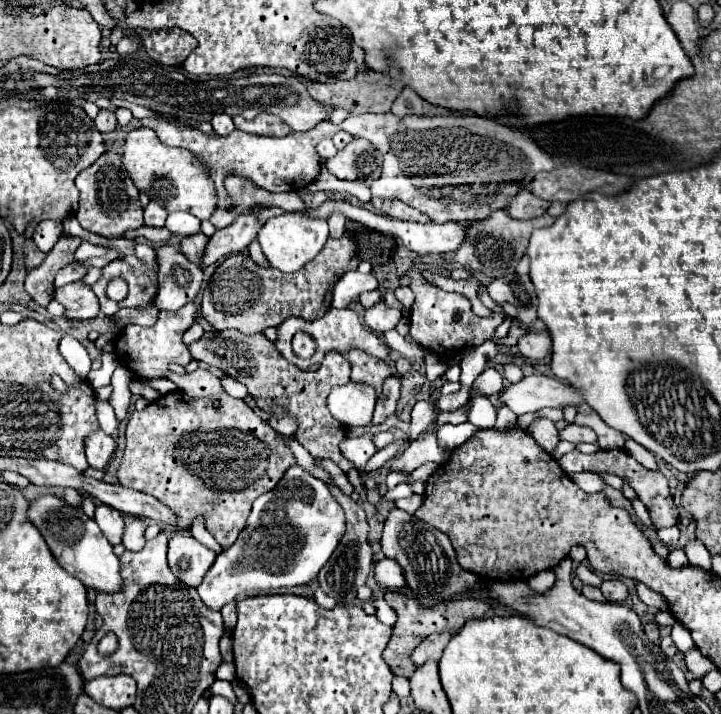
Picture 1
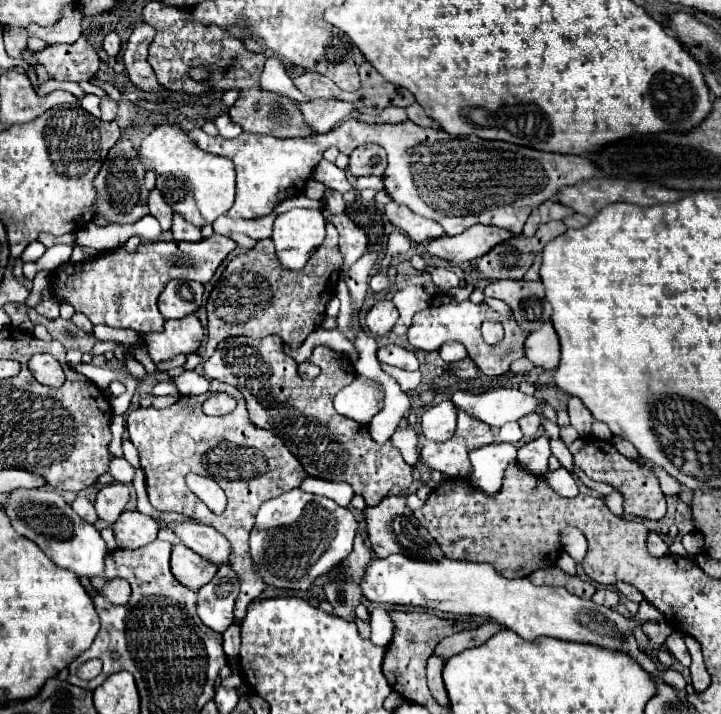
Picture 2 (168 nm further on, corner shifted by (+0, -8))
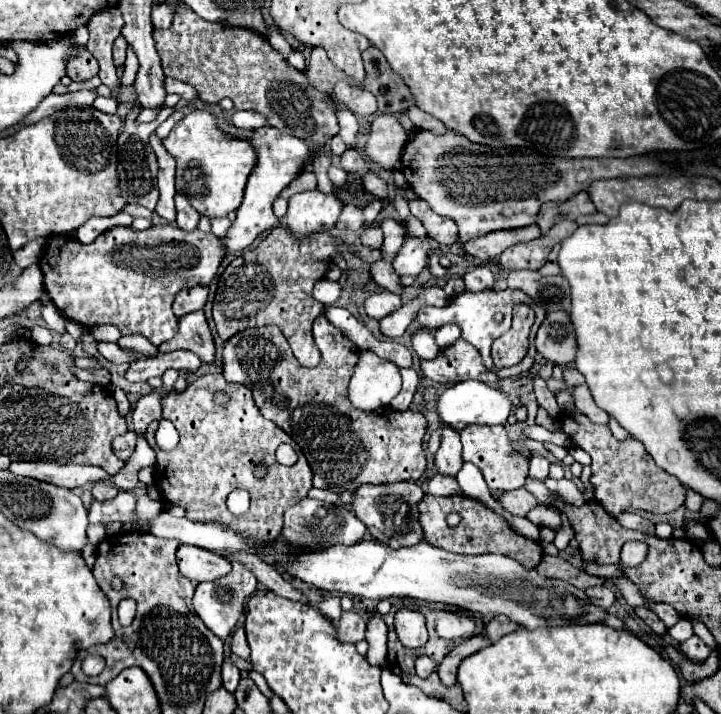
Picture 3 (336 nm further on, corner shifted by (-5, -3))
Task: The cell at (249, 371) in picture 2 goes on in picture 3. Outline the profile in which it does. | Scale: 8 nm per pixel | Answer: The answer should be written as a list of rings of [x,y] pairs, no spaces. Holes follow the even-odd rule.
[[[318,317],[314,321],[312,333],[315,343],[318,349],[320,349],[320,353],[322,353],[322,361],[320,361],[318,367],[312,367],[312,369],[302,367],[302,365],[296,361],[296,357],[292,355],[290,345],[288,345],[286,337],[282,335],[282,331],[280,331],[278,327],[274,327],[274,325],[266,325],[266,327],[258,327],[258,329],[246,329],[246,331],[242,331],[242,333],[230,337],[230,339],[224,343],[224,351],[222,351],[222,375],[224,375],[226,381],[246,385],[246,387],[254,393],[254,401],[256,401],[256,405],[258,405],[262,417],[274,421],[280,429],[284,429],[284,431],[300,445],[300,449],[302,449],[304,457],[308,459],[308,465],[310,465],[310,469],[312,469],[312,473],[314,473],[314,487],[342,493],[342,491],[356,491],[358,487],[362,487],[362,485],[366,485],[366,483],[370,483],[370,485],[382,485],[382,483],[396,483],[396,481],[418,481],[418,479],[422,477],[424,469],[426,469],[426,455],[424,455],[424,451],[422,451],[422,439],[424,439],[424,433],[426,433],[426,419],[424,419],[424,415],[418,413],[418,411],[398,413],[398,411],[392,411],[390,407],[382,407],[382,409],[376,409],[376,411],[370,411],[370,413],[360,411],[360,409],[354,409],[354,407],[350,405],[348,397],[346,397],[346,389],[348,389],[348,381],[350,381],[352,373],[354,373],[354,367],[356,367],[360,349],[358,349],[346,335],[342,335],[342,331],[338,331],[326,317]]]

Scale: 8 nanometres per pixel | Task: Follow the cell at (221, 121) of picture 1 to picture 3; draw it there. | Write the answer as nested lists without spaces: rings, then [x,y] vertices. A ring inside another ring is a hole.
[[[234,111],[230,121],[232,121],[232,125],[236,125],[240,129],[258,129],[258,127],[266,125],[266,119],[252,111]]]

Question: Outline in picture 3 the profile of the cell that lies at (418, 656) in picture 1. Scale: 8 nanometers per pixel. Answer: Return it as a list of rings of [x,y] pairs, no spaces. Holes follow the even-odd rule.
[[[496,615],[492,621],[486,623],[482,635],[484,635],[488,641],[496,643],[500,637],[504,637],[504,635],[516,631],[516,629],[518,629],[518,625],[516,625],[514,621],[510,621],[506,615]]]

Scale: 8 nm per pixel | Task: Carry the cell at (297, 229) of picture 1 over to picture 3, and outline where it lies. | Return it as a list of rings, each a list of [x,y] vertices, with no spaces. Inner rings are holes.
[[[318,189],[290,197],[286,227],[294,239],[324,233],[336,225],[342,201],[336,195],[324,195]]]

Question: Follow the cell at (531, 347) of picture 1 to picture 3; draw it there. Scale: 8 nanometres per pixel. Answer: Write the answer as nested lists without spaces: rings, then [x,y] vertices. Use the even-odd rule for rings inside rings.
[[[554,311],[546,315],[536,333],[536,351],[562,369],[574,361],[576,341],[568,311]]]

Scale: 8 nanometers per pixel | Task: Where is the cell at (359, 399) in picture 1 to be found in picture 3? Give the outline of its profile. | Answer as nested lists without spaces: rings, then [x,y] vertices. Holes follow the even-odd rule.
[[[362,351],[350,379],[348,399],[356,409],[374,411],[386,407],[400,391],[398,367],[372,351]]]

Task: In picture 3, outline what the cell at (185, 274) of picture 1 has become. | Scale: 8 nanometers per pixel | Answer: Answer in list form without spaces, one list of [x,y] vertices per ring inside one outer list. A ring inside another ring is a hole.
[[[196,285],[196,287],[190,287],[190,289],[182,289],[182,291],[176,293],[176,299],[174,299],[174,303],[172,303],[174,315],[176,315],[176,317],[182,317],[182,315],[186,315],[186,313],[204,309],[207,300],[208,287]]]

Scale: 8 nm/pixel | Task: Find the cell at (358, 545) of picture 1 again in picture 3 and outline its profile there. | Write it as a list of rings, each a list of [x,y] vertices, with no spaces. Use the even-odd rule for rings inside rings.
[[[344,611],[338,621],[338,639],[358,643],[364,639],[368,619],[364,615],[358,615],[356,611]]]

